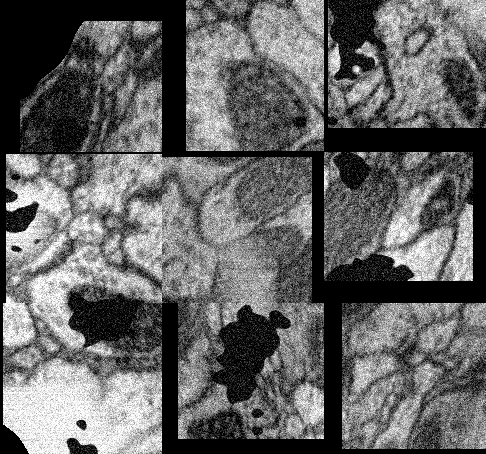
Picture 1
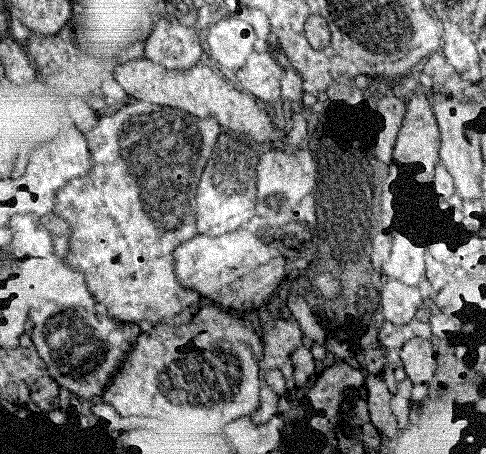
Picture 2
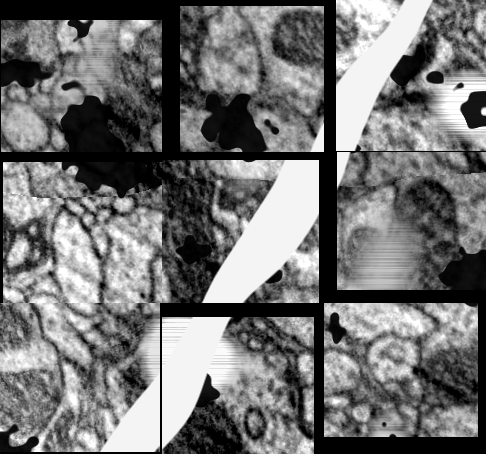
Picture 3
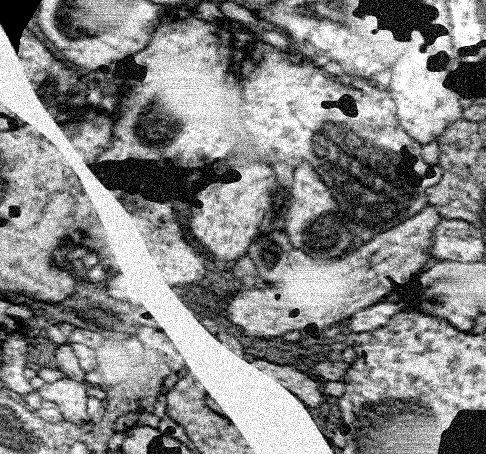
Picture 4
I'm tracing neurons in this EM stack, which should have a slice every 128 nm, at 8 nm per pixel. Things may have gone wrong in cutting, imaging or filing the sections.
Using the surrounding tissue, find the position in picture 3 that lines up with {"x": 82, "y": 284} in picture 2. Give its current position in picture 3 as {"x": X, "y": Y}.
{"x": 471, "y": 142}

